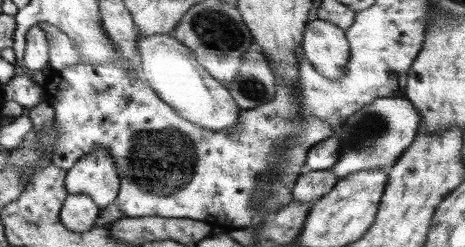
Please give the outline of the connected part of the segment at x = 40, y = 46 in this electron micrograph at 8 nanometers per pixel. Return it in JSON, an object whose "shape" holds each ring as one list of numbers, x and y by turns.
{"shape":[[36,24,30,27,25,35,24,66,18,66,22,73,32,79,29,72,42,71,49,63,49,47,46,39,44,24]]}

